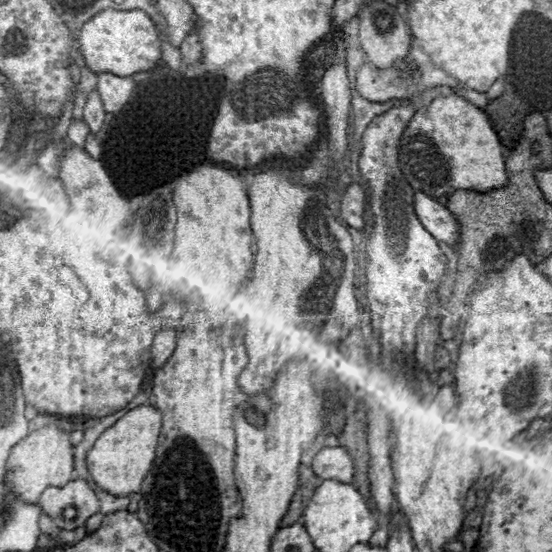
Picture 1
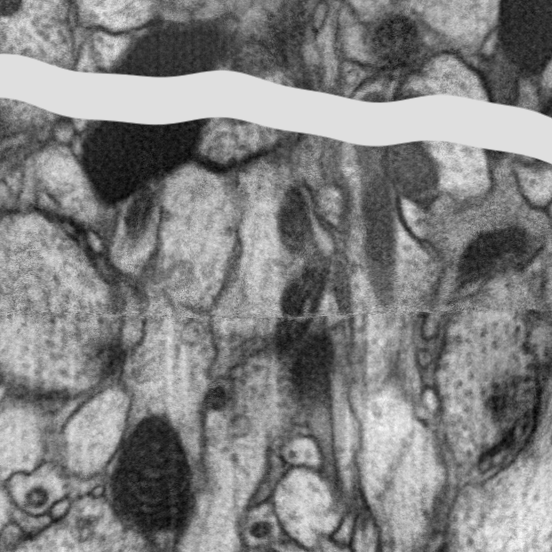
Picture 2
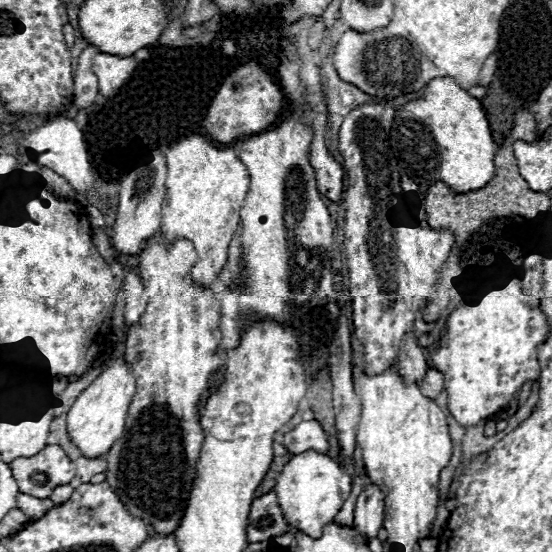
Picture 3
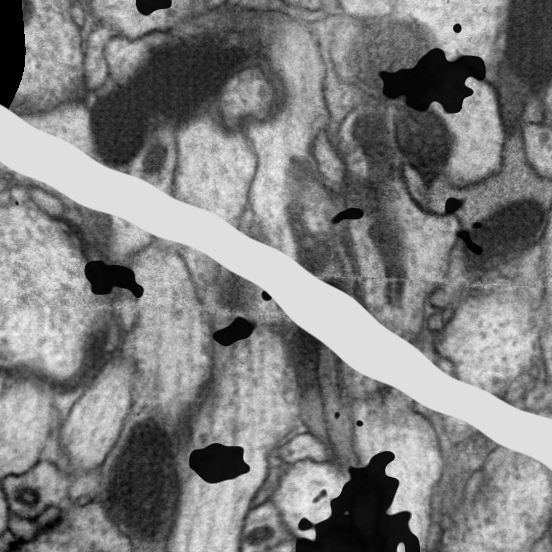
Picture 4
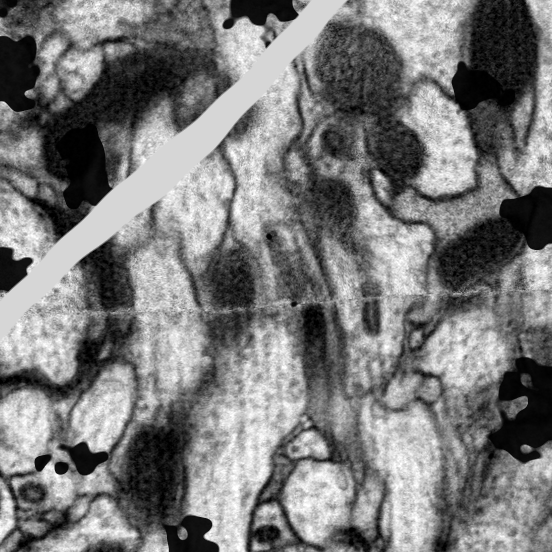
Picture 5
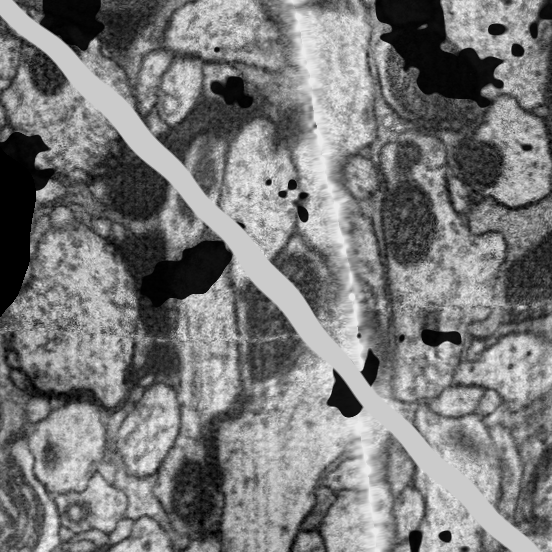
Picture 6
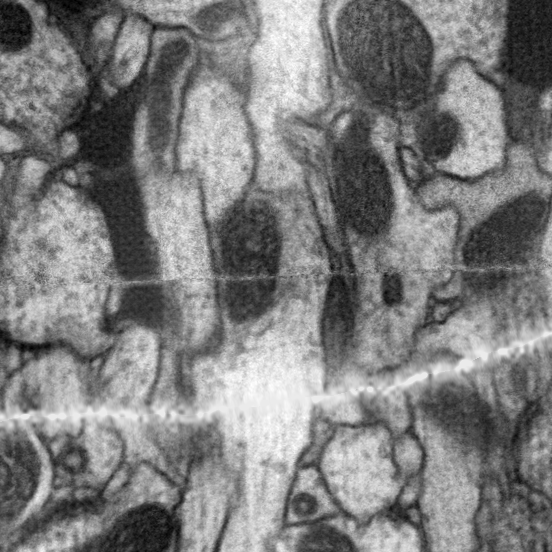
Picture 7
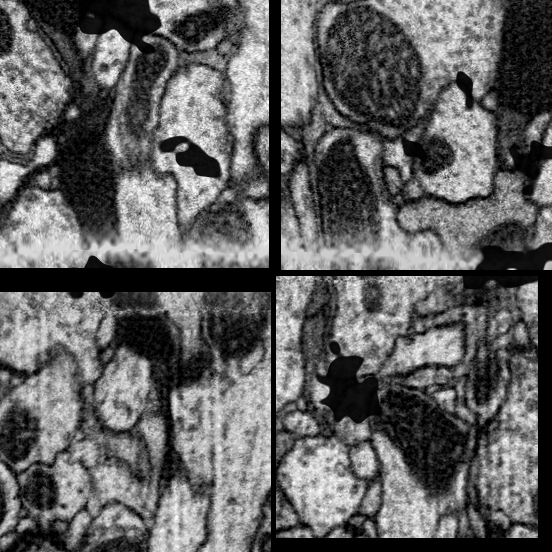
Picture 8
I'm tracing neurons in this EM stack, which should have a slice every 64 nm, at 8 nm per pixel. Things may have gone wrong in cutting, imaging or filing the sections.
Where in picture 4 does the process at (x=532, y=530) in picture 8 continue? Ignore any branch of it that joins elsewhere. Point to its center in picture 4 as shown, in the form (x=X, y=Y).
(x=546, y=551)

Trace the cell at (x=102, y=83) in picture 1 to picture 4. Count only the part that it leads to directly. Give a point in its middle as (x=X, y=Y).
(x=124, y=57)

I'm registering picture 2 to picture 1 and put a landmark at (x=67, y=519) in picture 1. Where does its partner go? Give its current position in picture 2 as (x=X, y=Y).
(x=33, y=505)

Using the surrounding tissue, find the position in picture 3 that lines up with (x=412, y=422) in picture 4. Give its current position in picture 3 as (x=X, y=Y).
(x=420, y=406)

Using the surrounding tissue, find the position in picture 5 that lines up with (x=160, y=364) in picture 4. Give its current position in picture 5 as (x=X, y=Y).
(x=159, y=368)

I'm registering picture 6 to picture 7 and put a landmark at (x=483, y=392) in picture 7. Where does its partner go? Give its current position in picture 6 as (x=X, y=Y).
(x=499, y=433)

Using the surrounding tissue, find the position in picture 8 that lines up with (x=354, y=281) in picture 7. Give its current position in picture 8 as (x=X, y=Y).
(x=337, y=289)

